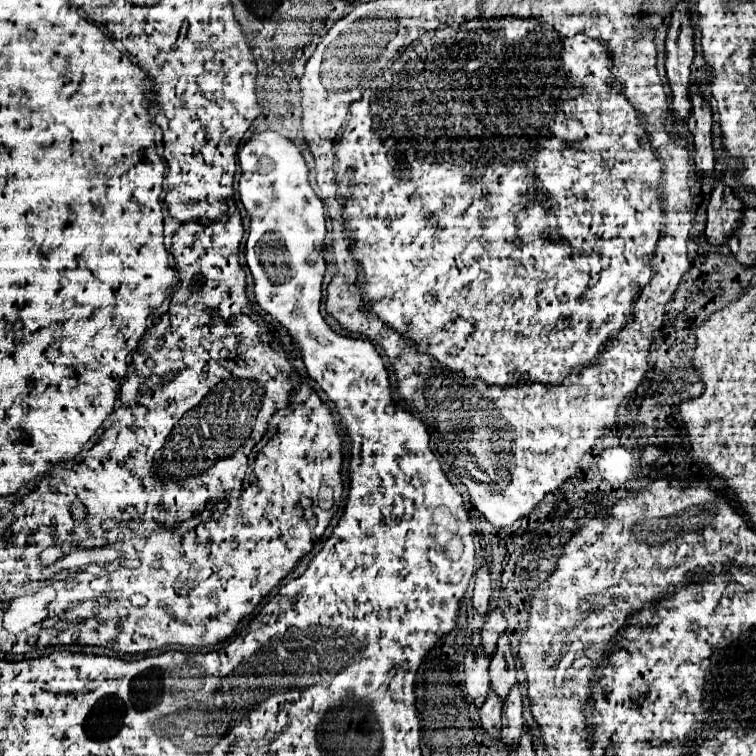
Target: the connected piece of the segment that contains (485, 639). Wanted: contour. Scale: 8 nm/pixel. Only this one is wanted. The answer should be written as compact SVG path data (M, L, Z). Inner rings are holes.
M495 608L493 612L487 614L485 626L483 626L483 630L481 630L481 646L485 648L485 654L487 654L489 658L493 658L495 648L497 648L497 640L499 640L499 636L501 636L505 630L507 630L507 622L505 622L503 614Z

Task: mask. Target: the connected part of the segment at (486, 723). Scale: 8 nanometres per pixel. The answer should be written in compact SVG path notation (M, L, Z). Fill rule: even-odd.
M489 692L485 704L481 706L481 728L487 732L491 740L495 740L501 734L501 702L495 692Z

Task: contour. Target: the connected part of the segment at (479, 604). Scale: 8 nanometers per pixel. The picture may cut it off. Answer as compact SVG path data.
M479 568L475 574L475 590L473 590L473 608L485 616L489 612L491 602L491 578L489 568Z

